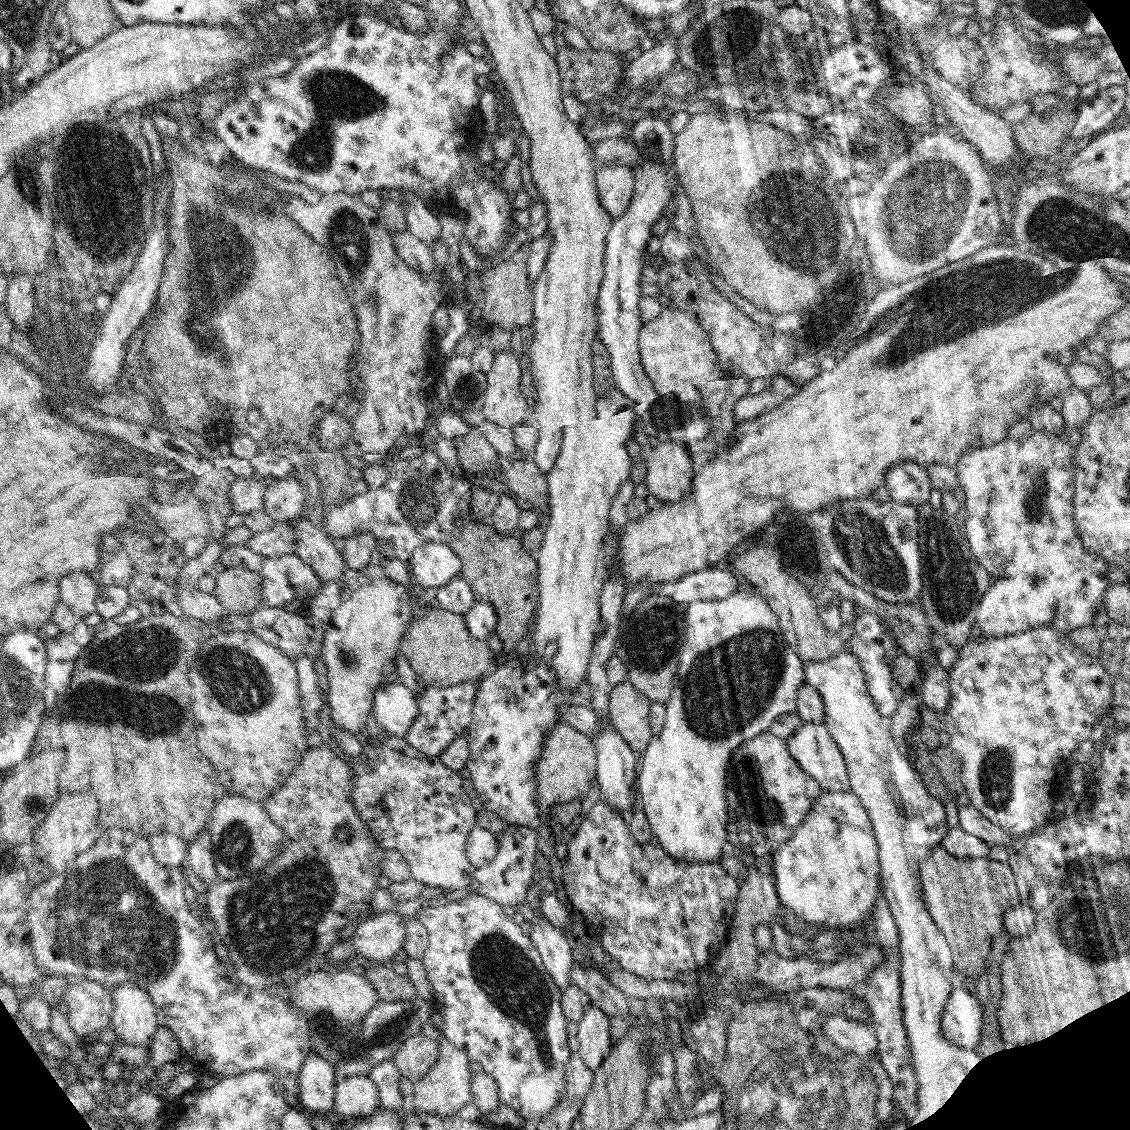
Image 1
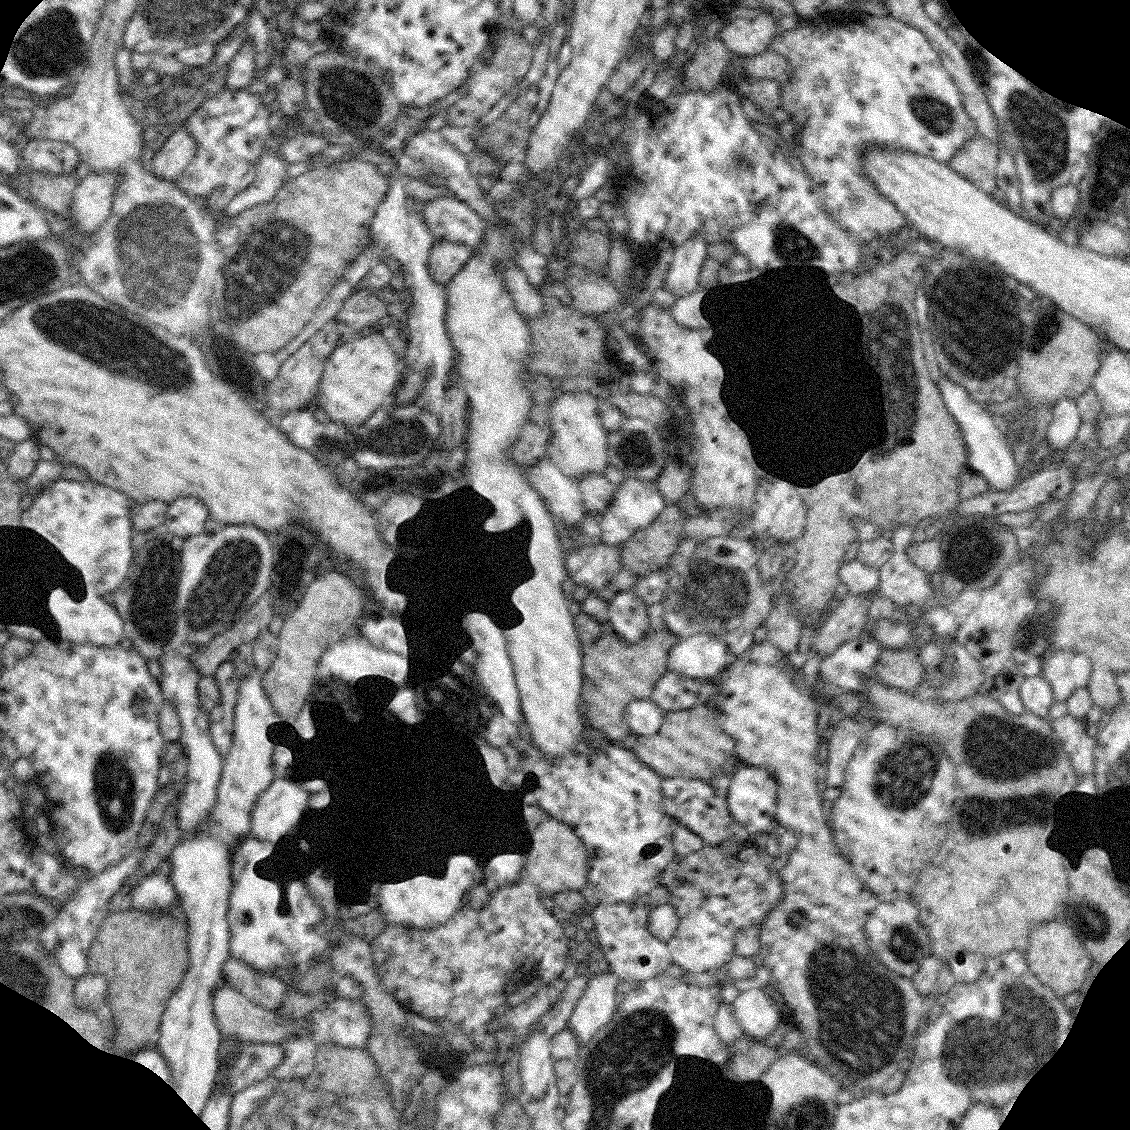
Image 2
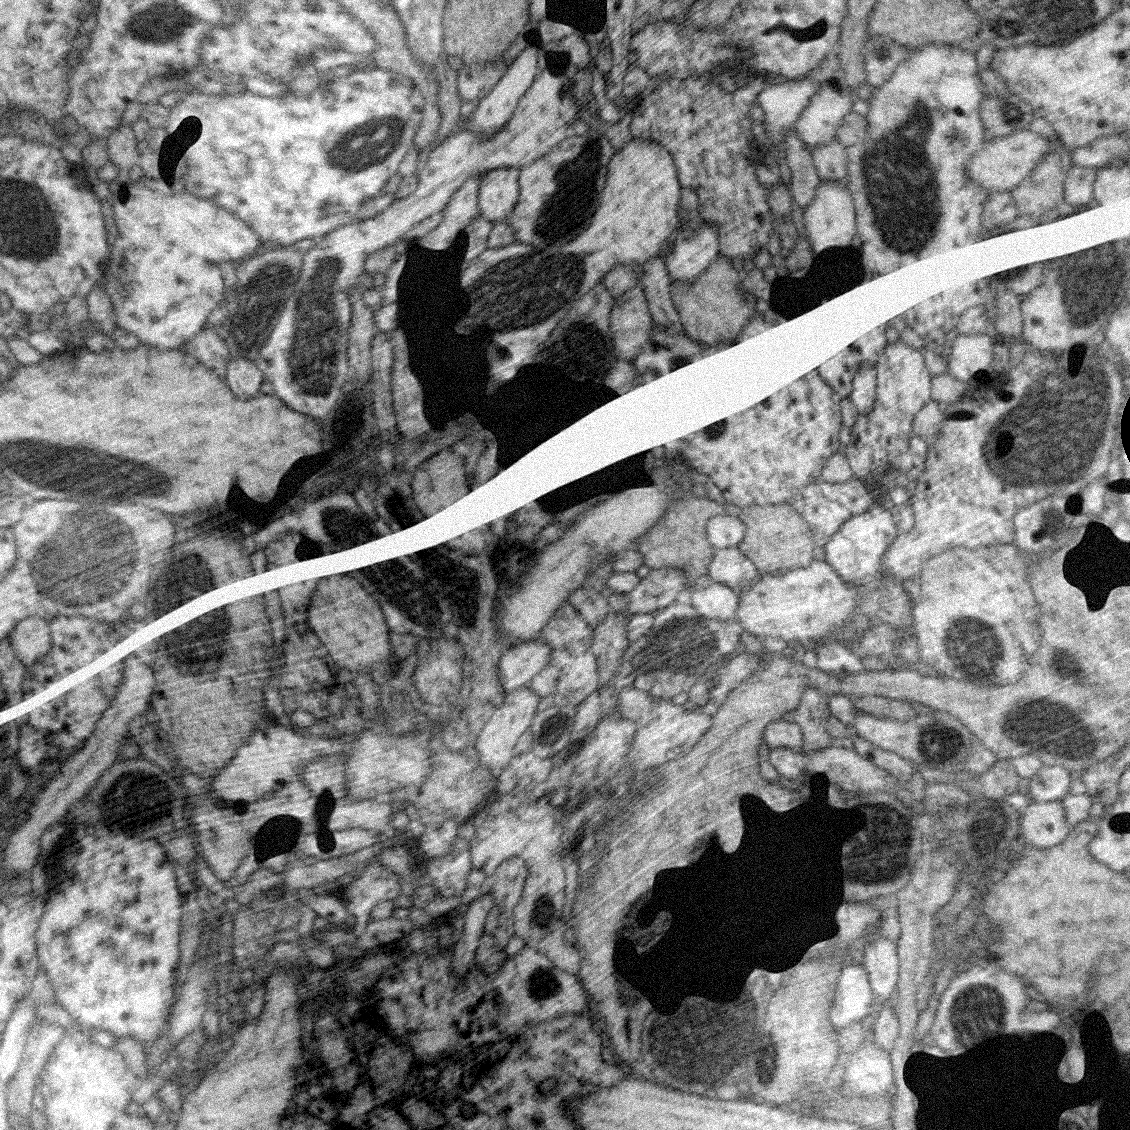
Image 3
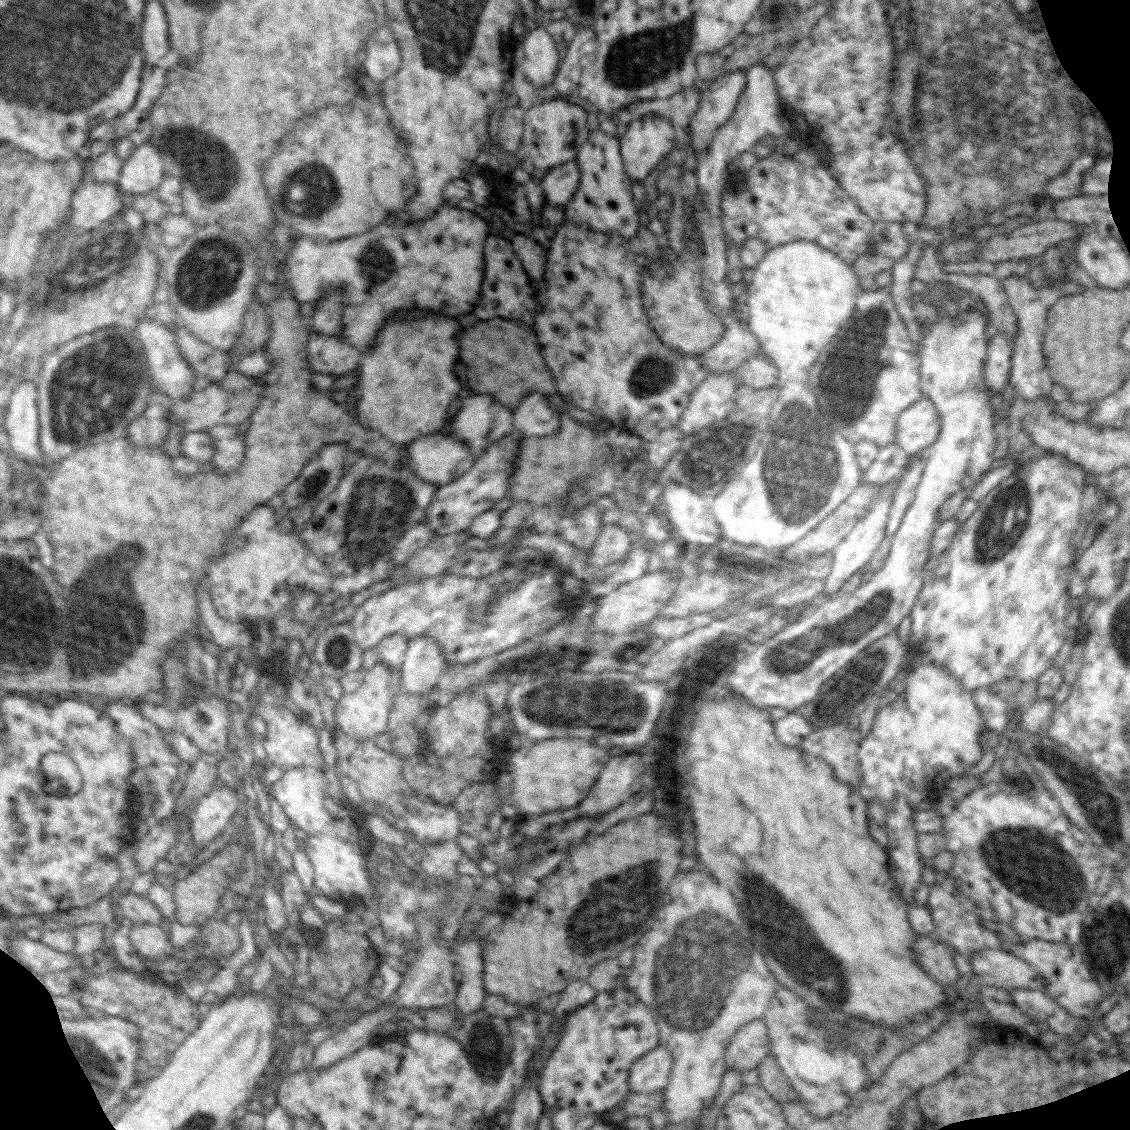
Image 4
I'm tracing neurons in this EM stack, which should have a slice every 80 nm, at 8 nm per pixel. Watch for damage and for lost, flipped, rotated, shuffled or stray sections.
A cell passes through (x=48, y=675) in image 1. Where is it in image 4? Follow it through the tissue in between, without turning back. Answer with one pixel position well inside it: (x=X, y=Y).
(x=154, y=36)

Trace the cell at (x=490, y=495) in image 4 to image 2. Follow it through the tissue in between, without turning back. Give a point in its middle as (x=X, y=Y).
(x=631, y=621)

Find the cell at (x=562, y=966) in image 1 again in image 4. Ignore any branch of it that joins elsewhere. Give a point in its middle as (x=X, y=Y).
(x=645, y=141)

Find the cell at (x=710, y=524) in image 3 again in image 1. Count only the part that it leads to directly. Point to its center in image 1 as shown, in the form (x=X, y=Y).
(x=480, y=619)

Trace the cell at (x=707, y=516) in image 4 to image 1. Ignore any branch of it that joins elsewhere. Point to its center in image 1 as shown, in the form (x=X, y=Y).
(x=708, y=584)

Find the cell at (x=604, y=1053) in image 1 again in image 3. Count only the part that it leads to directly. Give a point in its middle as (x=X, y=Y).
(x=817, y=126)

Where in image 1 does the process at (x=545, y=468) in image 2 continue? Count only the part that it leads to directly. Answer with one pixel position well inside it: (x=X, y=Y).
(x=547, y=449)

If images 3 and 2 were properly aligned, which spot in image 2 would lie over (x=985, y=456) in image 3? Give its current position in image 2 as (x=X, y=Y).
(x=819, y=951)

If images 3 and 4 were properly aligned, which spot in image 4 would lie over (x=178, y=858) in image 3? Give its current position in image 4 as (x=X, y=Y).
(x=435, y=1030)

